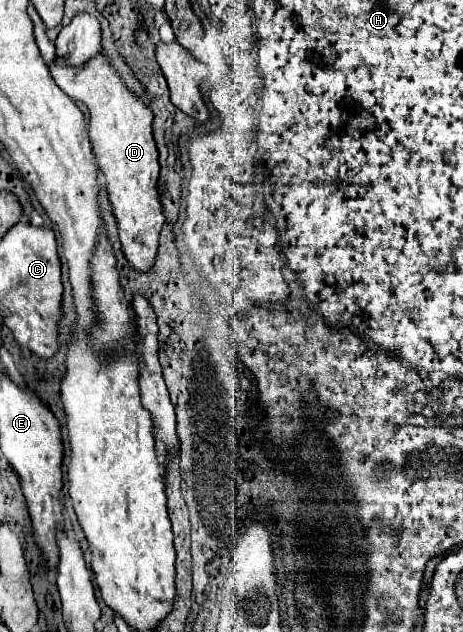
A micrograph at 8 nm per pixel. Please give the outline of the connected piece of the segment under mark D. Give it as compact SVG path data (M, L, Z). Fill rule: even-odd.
M99 52L97 56L91 58L83 68L75 70L67 64L55 64L51 66L51 76L57 82L57 86L71 96L73 100L79 100L87 104L91 118L89 118L89 136L93 142L93 150L97 156L97 164L101 168L101 174L105 178L105 190L109 194L109 202L113 208L113 214L117 218L119 226L119 242L123 256L131 264L133 270L137 272L147 272L157 254L157 238L161 232L161 226L165 224L163 216L163 206L159 202L159 192L157 192L157 178L159 178L159 162L157 162L157 148L155 140L151 134L151 122L153 122L153 112L133 94L125 88L125 84L119 78L119 72L107 62L105 54Z

